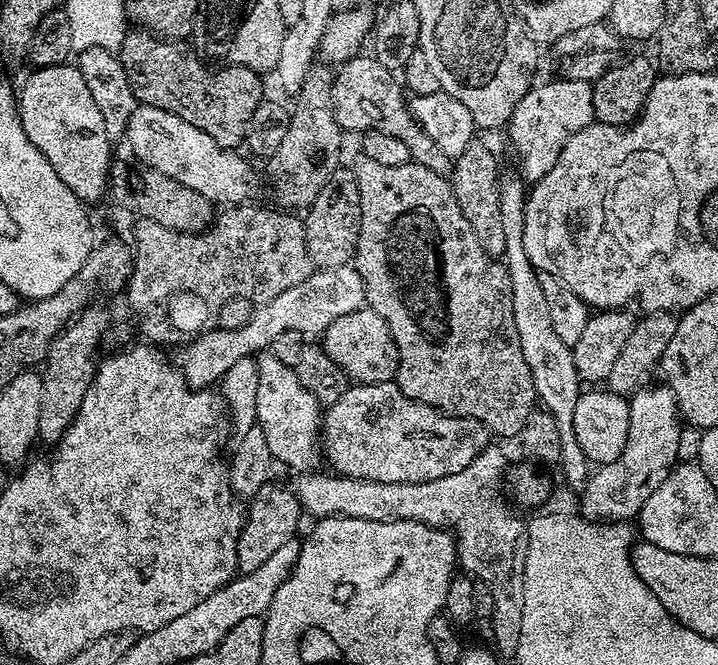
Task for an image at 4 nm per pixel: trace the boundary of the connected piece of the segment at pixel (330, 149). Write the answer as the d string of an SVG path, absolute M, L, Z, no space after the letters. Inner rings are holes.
M315 62L309 67L305 81L298 95L295 97L296 108L290 112L290 130L286 130L286 138L282 138L282 146L273 156L267 157L268 180L272 183L272 192L276 195L275 203L284 210L307 210L318 198L318 190L326 186L330 177L337 175L340 164L340 136L342 129L336 120L335 110L332 105L332 85L334 72L327 63Z

